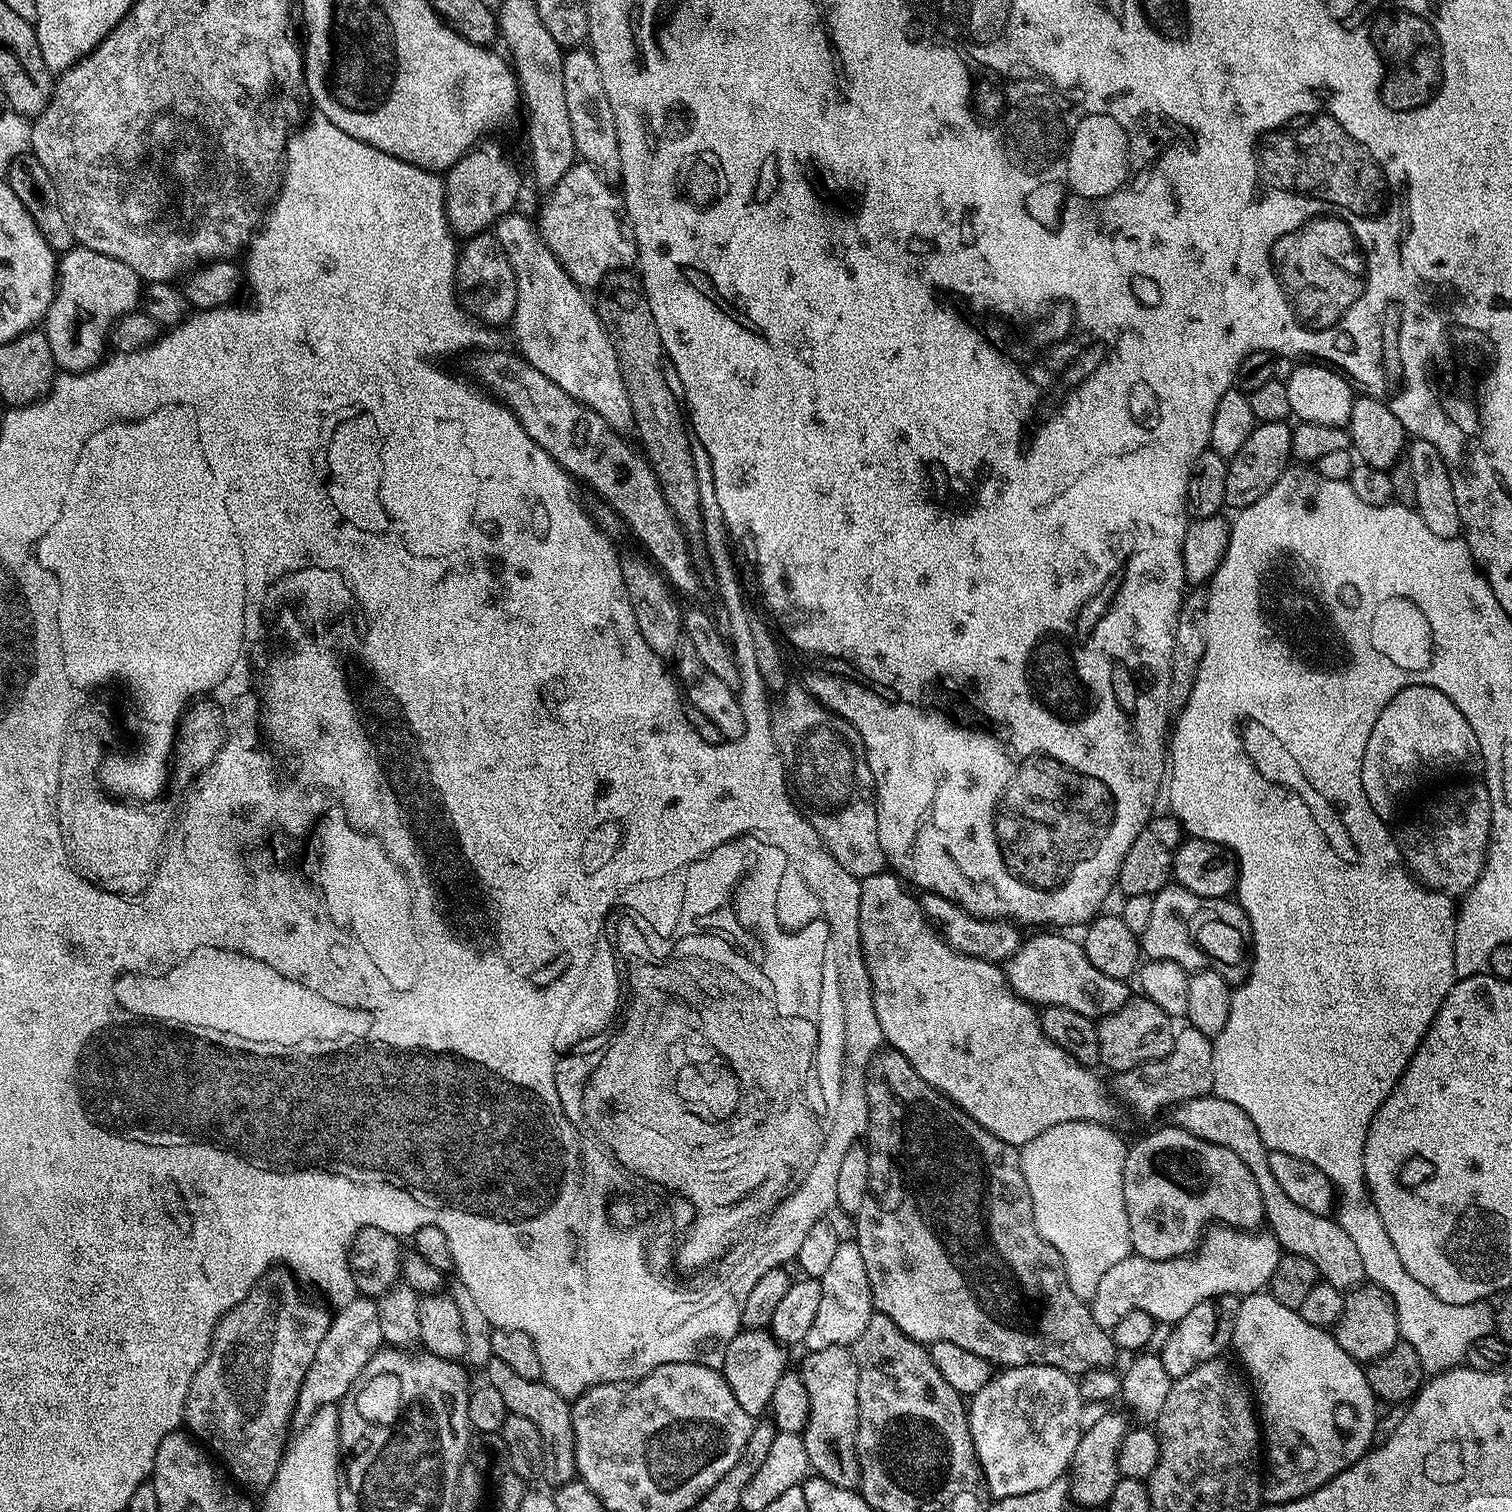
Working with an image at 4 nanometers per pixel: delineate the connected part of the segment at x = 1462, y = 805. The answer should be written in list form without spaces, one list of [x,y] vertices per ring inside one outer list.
[[[1483,783],[1456,784],[1440,792],[1420,812],[1416,824],[1404,824],[1395,833],[1400,858],[1423,887],[1460,898],[1483,873],[1491,839],[1491,806]]]

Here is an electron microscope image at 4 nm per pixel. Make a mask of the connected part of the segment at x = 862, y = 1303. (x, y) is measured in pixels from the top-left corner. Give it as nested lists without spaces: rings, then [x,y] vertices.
[[[848,1238],[834,1250],[834,1259],[824,1276],[819,1277],[822,1299],[818,1301],[818,1314],[814,1314],[814,1322],[810,1330],[806,1330],[806,1338],[802,1341],[808,1352],[826,1350],[826,1346],[842,1346],[848,1348],[855,1345],[856,1339],[866,1330],[873,1314],[872,1290],[866,1272],[866,1262],[862,1260],[862,1250],[855,1239]]]

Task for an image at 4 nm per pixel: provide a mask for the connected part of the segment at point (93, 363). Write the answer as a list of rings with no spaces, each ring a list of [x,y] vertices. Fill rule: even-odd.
[[[79,246],[58,260],[56,299],[42,321],[44,337],[50,342],[57,369],[64,374],[89,372],[105,359],[110,337],[118,321],[142,304],[142,281],[126,262]]]

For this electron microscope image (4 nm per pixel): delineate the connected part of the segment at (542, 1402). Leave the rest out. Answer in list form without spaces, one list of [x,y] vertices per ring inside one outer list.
[[[495,1358],[489,1359],[488,1376],[486,1382],[502,1394],[502,1402],[506,1402],[509,1412],[522,1414],[538,1426],[538,1434],[542,1434],[542,1450],[544,1462],[542,1465],[542,1477],[551,1486],[573,1483],[578,1472],[578,1457],[574,1451],[576,1439],[572,1437],[572,1409],[569,1401],[558,1390],[554,1390],[545,1384],[543,1379],[531,1380],[530,1378],[518,1378],[515,1370],[510,1370],[506,1362]]]

